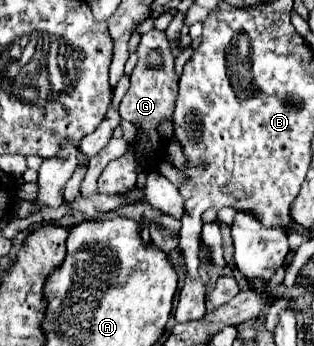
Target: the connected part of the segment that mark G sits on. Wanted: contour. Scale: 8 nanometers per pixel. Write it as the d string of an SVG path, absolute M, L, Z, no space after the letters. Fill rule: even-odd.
M157 28L141 34L137 54L139 54L139 62L131 74L131 86L129 86L129 90L123 96L121 106L119 106L121 118L129 120L137 128L137 136L133 138L133 142L129 142L127 152L121 158L109 162L107 168L101 172L101 176L97 180L99 194L119 194L119 192L131 190L137 184L137 174L141 168L149 172L167 160L163 136L157 128L163 120L173 122L173 110L175 110L175 100L177 100L177 82L179 82L179 76L175 74L175 56L171 52L171 46L169 46L165 32L157 30ZM155 48L161 50L161 54L165 58L165 66L161 70L147 66L147 54L149 54L149 50L155 50Z

